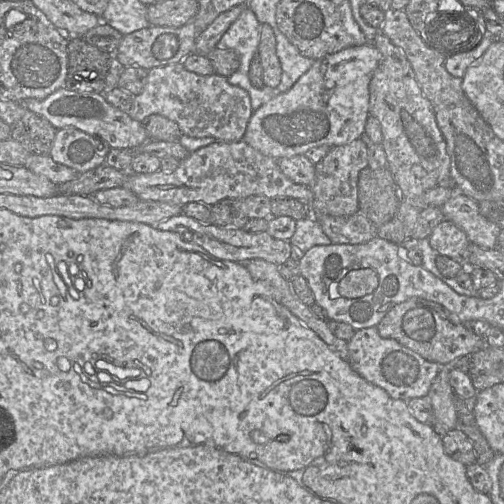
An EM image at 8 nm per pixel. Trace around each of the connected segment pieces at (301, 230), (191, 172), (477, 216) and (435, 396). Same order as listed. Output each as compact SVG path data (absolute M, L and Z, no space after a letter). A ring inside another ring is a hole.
M313 216L296 221L295 232L289 242L294 248L294 256L299 258L310 248L331 244L330 238L323 232L318 220Z
M243 139L231 143L215 141L191 152L171 173L160 170L151 174L132 173L121 187L133 192L140 201L162 201L178 206L196 202L211 207L224 199L243 200L255 195L270 200L293 198L309 207L313 201L309 187L291 181L280 170L277 159L265 156Z
M455 192L441 207L444 219L459 227L470 243L484 249L497 247L497 238L501 228L483 217L478 203L470 197Z
M440 367L427 396L432 405L432 428L440 437L443 437L449 431L456 429L457 426L457 413L454 405L454 392L449 380L449 367Z

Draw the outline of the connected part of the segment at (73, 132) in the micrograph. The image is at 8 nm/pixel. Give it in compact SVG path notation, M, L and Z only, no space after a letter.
M76 128L57 130L49 156L57 163L75 169L80 174L105 164L109 144Z

